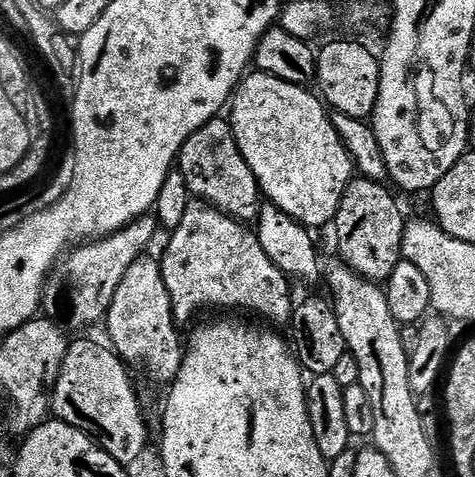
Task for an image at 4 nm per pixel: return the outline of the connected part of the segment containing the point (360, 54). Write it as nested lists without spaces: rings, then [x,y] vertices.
[[[333,41],[330,45],[322,47],[316,54],[316,84],[321,84],[319,88],[320,96],[326,106],[333,113],[342,113],[348,117],[354,117],[360,121],[372,118],[373,109],[377,106],[379,99],[379,79],[381,78],[381,62],[378,54],[372,53],[365,45],[360,45],[357,41]]]

